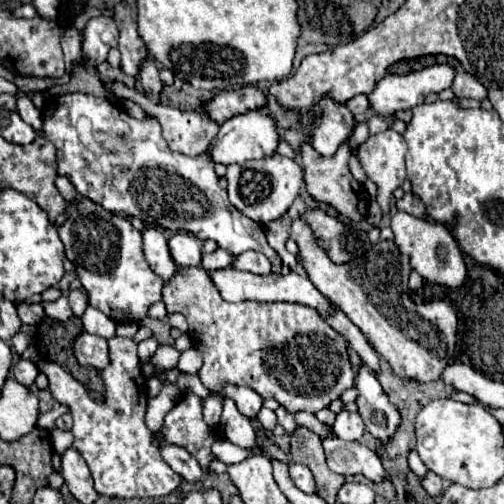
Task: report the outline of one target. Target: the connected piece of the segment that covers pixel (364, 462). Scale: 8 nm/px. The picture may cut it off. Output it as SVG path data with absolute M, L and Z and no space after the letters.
M326 437L324 451L326 451L328 467L334 473L340 473L340 475L362 473L364 477L368 477L374 483L380 483L388 477L376 451L358 441L348 443L338 437Z

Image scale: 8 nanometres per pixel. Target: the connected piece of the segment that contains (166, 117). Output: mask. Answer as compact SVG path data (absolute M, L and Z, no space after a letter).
M110 81L110 83L104 83L106 91L116 95L118 99L130 99L134 103L138 103L150 117L156 117L164 129L164 139L168 143L168 147L174 151L174 153L182 153L182 155L190 155L190 157L198 157L198 155L204 155L208 151L208 143L216 137L216 131L220 129L220 125L216 121L212 121L206 113L194 113L194 111L180 111L176 107L170 107L170 105L162 105L142 93L138 93L136 89L128 89L124 83L120 81Z

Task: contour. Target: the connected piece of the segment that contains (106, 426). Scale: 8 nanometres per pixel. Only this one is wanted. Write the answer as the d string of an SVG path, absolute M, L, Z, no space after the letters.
M112 337L108 345L110 365L102 369L102 381L106 387L104 403L90 399L86 389L70 373L66 373L60 363L38 361L38 369L48 377L48 389L54 399L72 409L74 449L78 449L88 463L94 489L100 495L122 499L168 495L180 485L182 479L168 467L168 463L164 463L158 447L152 441L152 433L144 423L148 393L146 377L136 355L136 343L126 337Z

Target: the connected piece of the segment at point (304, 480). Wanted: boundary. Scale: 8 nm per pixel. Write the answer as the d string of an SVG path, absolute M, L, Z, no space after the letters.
M298 463L290 465L290 477L292 477L294 485L296 485L300 491L304 491L304 493L308 493L308 495L316 493L316 481L314 481L314 477L312 477L312 471L310 471L306 465L298 465Z

